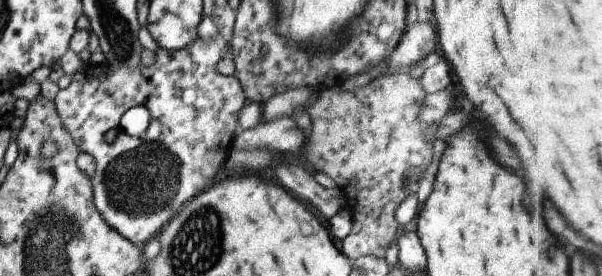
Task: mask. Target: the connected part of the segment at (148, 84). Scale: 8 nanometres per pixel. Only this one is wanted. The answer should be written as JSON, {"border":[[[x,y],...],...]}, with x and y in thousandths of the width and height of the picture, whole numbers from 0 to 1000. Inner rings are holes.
{"border":[[[360,127],[347,149],[327,138],[316,170],[297,185],[266,174],[249,239],[186,246],[176,221],[161,239],[146,228],[120,272],[116,308],[98,322],[90,351],[103,460],[133,551],[156,569],[159,612],[151,649],[156,746],[169,793],[219,884],[238,895],[249,866],[261,866],[309,736],[352,663],[385,540],[385,511],[395,486],[395,402],[402,399],[410,359],[389,275],[362,264],[362,228],[377,185],[375,141]],[[226,380],[246,395],[249,449],[234,493],[216,496],[203,471],[201,431]]]}

